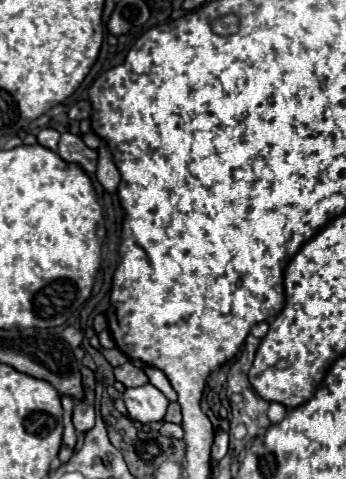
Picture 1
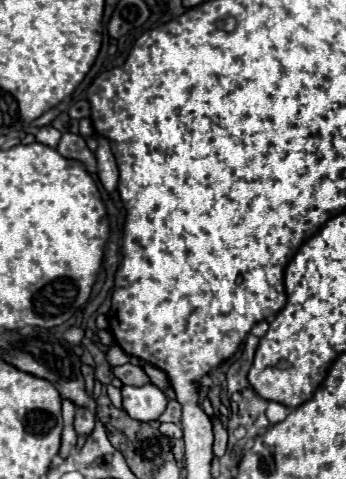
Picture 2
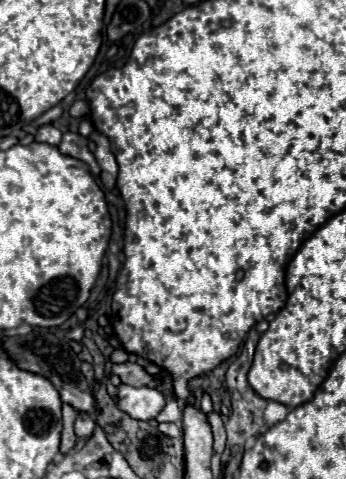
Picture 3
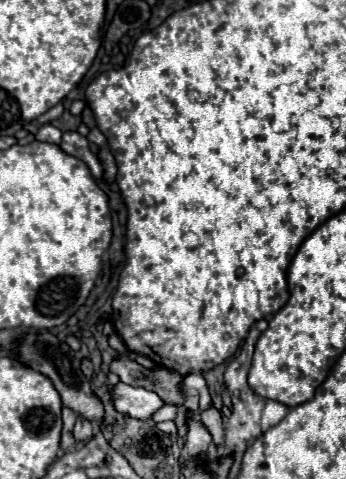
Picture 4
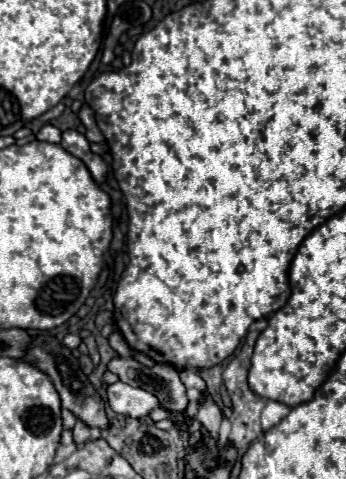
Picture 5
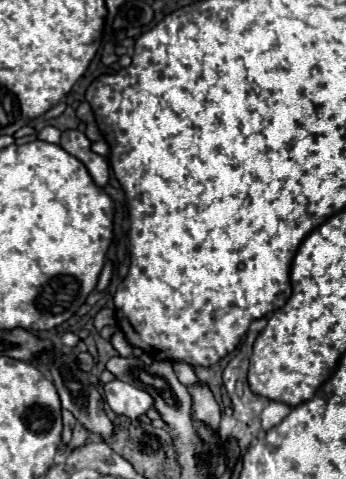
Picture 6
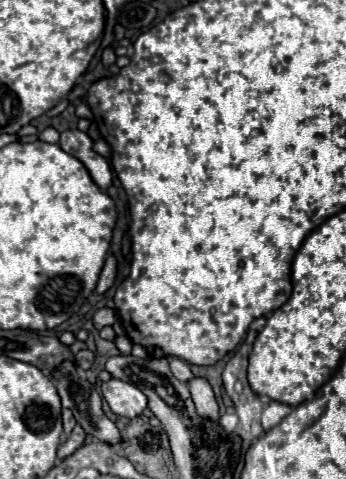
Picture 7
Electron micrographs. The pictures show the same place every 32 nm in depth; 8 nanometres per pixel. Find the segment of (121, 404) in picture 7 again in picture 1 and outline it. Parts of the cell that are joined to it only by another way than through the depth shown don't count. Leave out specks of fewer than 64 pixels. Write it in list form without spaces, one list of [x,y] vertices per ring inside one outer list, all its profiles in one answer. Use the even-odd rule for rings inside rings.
[[[150,382],[140,388],[126,388],[122,396],[128,412],[132,418],[144,424],[164,422],[164,414],[168,408],[168,398]]]

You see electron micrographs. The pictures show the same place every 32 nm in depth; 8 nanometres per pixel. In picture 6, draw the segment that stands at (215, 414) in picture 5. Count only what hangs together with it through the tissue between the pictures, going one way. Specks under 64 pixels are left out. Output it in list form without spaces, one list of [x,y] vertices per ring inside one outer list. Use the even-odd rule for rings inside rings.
[[[196,384],[196,386],[192,386],[192,390],[194,390],[196,418],[200,422],[204,422],[206,426],[210,426],[212,430],[216,430],[220,424],[220,408],[218,408],[212,392],[208,390],[206,384]]]

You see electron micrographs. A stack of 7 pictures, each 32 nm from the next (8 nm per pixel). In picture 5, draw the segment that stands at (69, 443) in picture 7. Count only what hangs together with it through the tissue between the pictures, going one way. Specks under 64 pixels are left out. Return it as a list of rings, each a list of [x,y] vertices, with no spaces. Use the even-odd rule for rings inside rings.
[[[76,420],[76,426],[74,426],[72,432],[74,432],[74,442],[76,442],[76,444],[88,442],[90,436],[92,436],[92,428],[90,428],[88,424],[84,424],[82,420]]]

